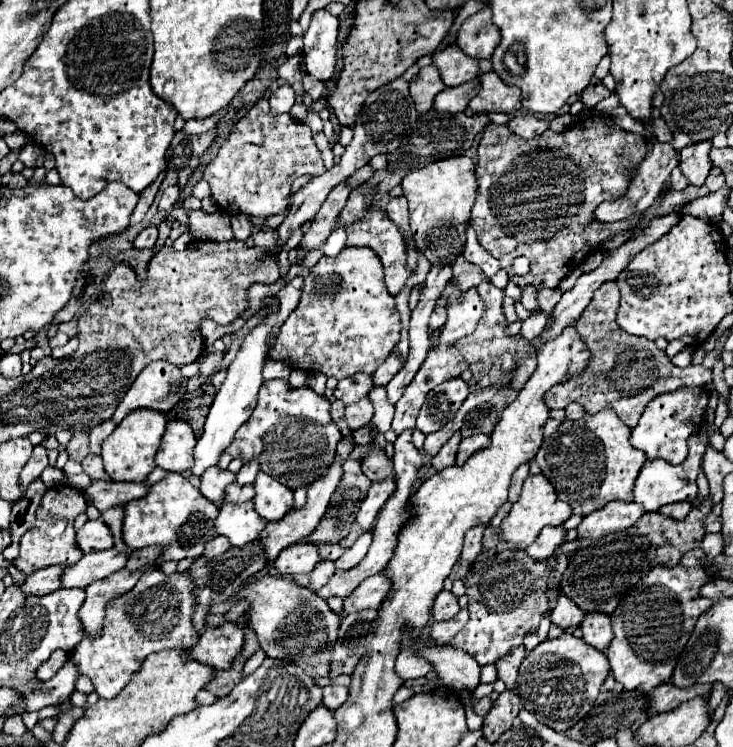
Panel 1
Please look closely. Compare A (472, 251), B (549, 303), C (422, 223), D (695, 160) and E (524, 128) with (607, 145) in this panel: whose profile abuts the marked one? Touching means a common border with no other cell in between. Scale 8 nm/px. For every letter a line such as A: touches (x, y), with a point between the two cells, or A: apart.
A: touches (483, 246)
B: touches (549, 287)
C: touches (476, 193)
D: apart
E: touches (524, 138)

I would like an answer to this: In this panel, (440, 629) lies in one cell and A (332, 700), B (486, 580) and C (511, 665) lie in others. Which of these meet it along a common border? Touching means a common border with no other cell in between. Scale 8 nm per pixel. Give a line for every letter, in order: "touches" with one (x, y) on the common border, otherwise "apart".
A: apart
B: touches (463, 627)
C: apart

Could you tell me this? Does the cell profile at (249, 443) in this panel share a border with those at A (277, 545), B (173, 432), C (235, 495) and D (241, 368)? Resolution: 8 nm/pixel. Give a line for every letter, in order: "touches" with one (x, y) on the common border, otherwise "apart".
A: touches (324, 472)
B: apart
C: apart
D: touches (249, 415)

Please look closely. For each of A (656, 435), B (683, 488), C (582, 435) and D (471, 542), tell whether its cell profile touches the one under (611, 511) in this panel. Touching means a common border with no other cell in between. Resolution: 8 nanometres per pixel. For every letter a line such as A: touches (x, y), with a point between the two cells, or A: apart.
A: apart
B: touches (640, 505)
C: touches (607, 503)
D: apart

